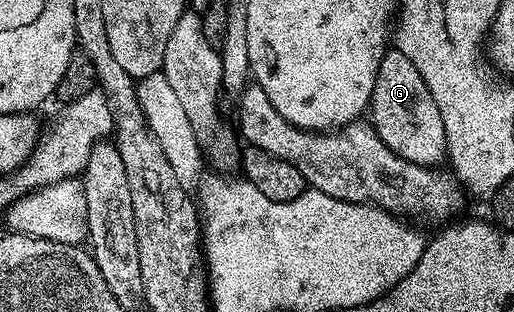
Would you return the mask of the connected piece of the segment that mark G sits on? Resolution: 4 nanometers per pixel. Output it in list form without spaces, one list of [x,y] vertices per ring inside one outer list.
[[[394,47],[388,48],[374,80],[369,106],[369,121],[378,137],[398,157],[427,168],[440,166],[447,156],[444,120],[428,85],[417,67]]]

